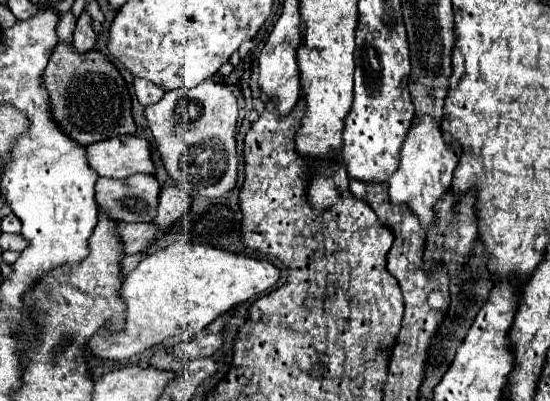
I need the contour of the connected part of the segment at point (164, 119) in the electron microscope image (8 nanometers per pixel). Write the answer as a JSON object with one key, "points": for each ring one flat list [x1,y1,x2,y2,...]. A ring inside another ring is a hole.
{"points":[[208,78,192,90,168,90,160,102,146,108,146,118,162,154,164,168,188,192,200,198,218,198,236,186,238,102,222,80]]}

